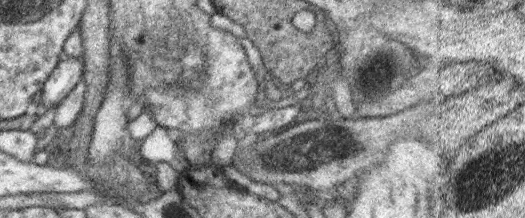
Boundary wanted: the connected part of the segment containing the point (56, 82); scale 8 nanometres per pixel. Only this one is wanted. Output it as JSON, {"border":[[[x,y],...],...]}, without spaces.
{"border":[[[63,57],[34,98],[37,104],[34,115],[41,116],[52,105],[58,104],[81,81],[83,68],[83,58]]]}

